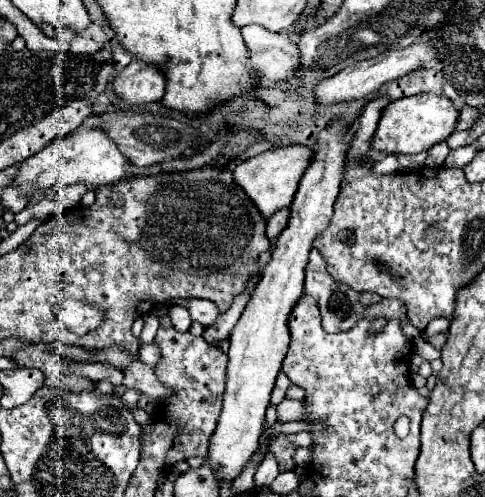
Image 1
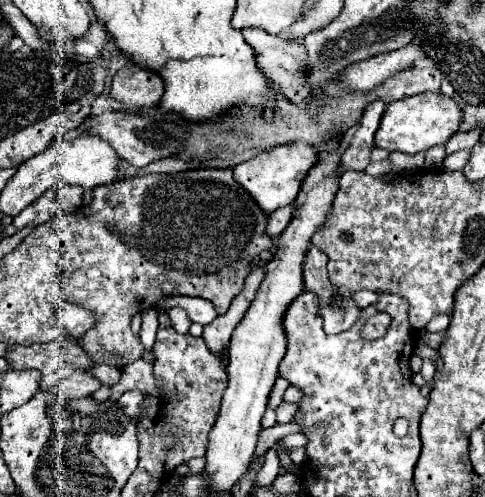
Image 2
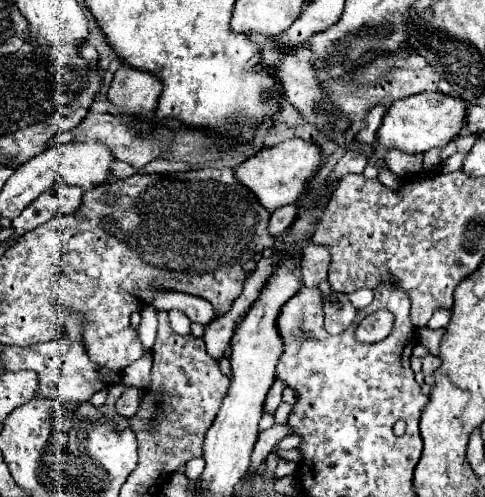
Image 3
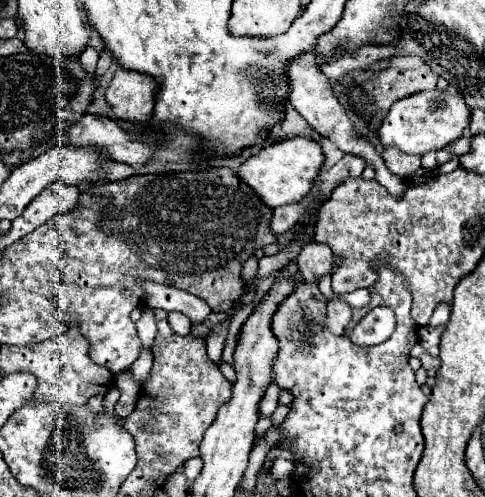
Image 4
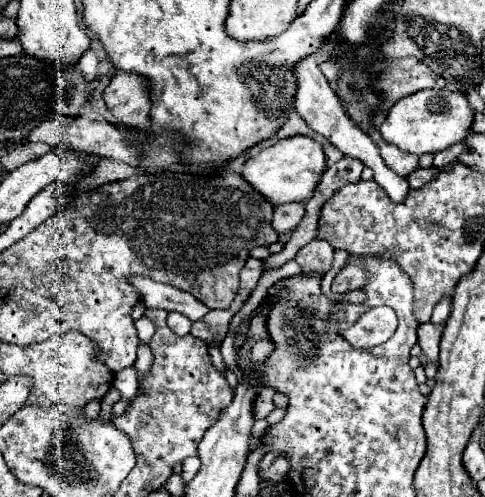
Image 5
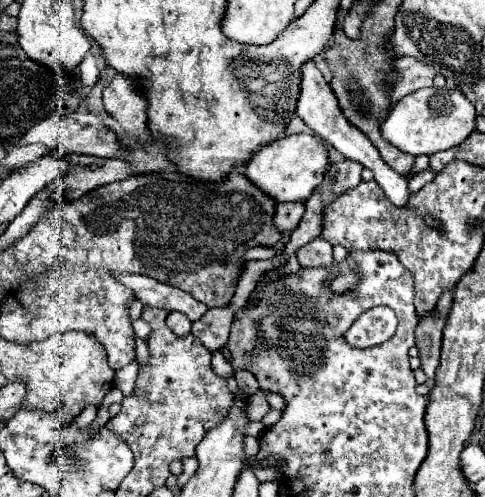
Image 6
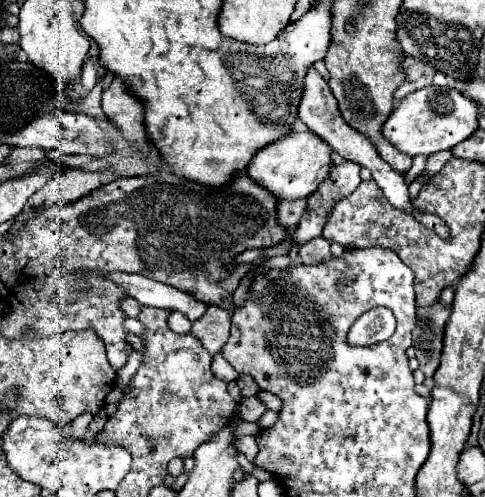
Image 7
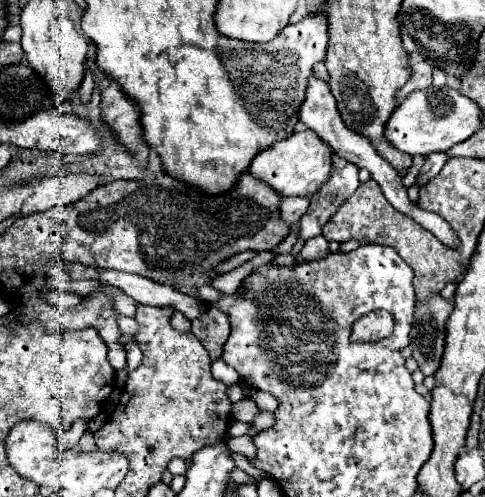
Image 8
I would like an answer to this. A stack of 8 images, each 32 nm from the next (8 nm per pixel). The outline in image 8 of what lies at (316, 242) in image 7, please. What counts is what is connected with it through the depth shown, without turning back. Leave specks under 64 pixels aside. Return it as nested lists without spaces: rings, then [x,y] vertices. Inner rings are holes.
[[[314,236],[314,238],[304,242],[304,248],[300,254],[304,260],[324,258],[324,256],[328,256],[328,240],[324,236]]]

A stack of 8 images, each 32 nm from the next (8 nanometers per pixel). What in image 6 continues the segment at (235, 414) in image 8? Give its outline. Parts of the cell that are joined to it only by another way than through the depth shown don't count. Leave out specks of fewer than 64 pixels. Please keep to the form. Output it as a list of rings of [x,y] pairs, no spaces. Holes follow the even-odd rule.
[[[260,390],[258,394],[254,396],[248,396],[248,402],[246,402],[246,416],[248,420],[262,420],[266,416],[266,412],[270,410],[268,402],[266,402],[266,396],[268,392],[266,390]]]

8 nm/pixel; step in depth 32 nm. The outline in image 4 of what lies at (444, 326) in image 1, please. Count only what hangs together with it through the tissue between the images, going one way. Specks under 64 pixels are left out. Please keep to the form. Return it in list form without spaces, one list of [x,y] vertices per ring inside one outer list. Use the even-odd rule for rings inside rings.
[[[444,302],[444,304],[436,306],[436,310],[434,310],[432,318],[430,318],[430,324],[432,326],[444,326],[448,322],[448,318],[450,318],[450,304]]]

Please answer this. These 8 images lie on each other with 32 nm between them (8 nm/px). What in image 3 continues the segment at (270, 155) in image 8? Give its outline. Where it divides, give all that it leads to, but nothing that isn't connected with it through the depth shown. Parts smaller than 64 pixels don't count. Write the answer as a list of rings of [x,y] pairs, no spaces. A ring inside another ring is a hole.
[[[294,138],[294,140],[286,140],[282,144],[270,146],[266,150],[260,150],[258,154],[250,156],[236,170],[236,178],[256,194],[256,198],[264,204],[264,208],[274,212],[280,206],[298,202],[300,196],[306,194],[308,180],[316,174],[320,164],[322,164],[320,148],[314,142]]]

